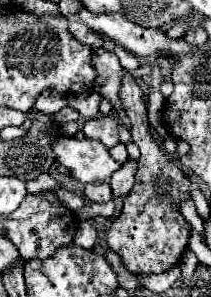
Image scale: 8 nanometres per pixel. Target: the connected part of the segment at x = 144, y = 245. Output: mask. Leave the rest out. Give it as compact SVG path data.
M126 76L122 80L120 98L132 124L132 142L140 148L140 160L134 188L130 190L130 194L126 194L120 216L110 224L108 246L122 258L124 266L132 274L160 274L162 270L170 270L170 266L176 266L188 248L192 226L182 216L182 202L192 198L190 182L184 170L174 160L170 160L170 156L152 136L146 114L144 90L134 82L132 76Z

